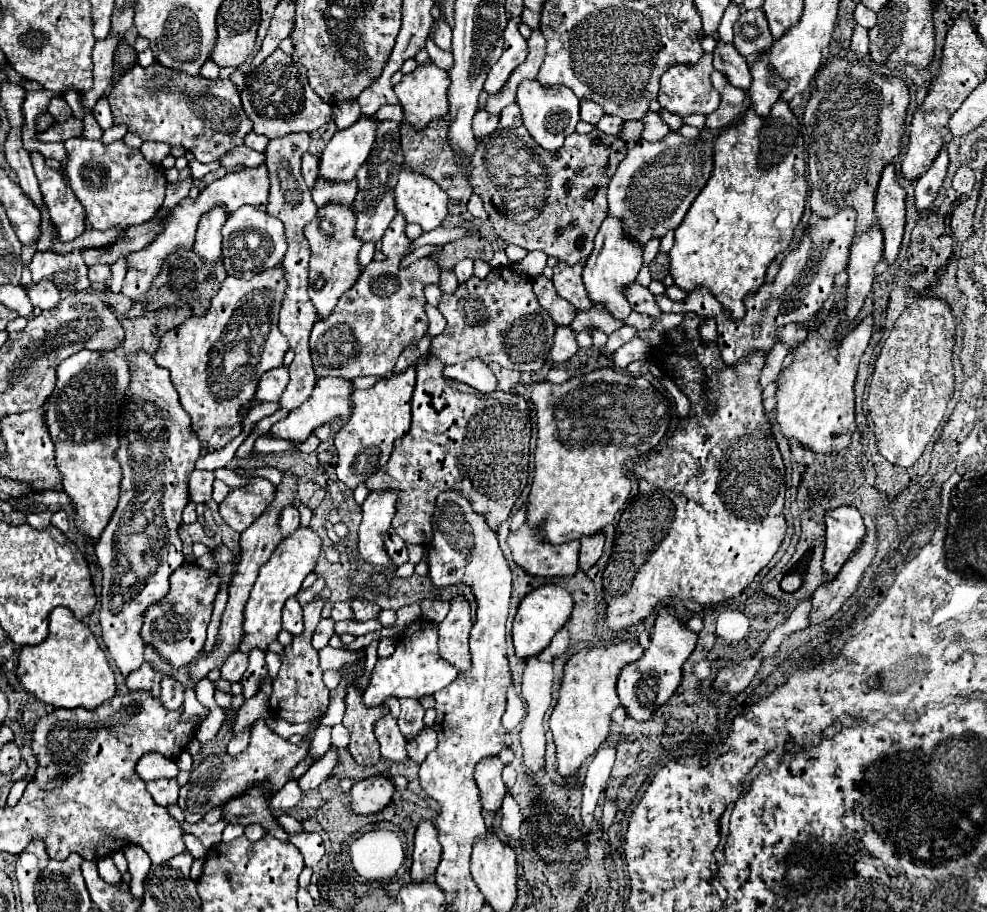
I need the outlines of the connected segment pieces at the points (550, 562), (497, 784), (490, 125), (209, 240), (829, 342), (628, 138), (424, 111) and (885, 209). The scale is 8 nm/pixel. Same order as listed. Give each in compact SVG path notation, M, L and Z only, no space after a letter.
M524 524L518 532L510 532L508 536L508 546L512 550L512 560L522 566L530 576L574 576L578 572L578 548L580 542L566 542L562 546L550 546L540 540L538 528L530 528Z
M484 758L476 766L476 784L480 788L482 808L488 812L496 812L502 806L502 798L506 794L506 786L502 782L504 764L498 758Z
M478 110L476 116L474 116L474 124L472 124L474 134L476 134L476 140L482 140L484 136L492 134L498 128L498 120L500 120L498 116L488 114L486 110Z
M222 206L206 212L200 222L198 222L198 230L196 230L196 242L194 242L194 250L198 256L202 256L204 260L222 260L222 252L220 252L220 228L226 222L228 214L226 210L222 210Z
M830 312L826 320L818 320L818 316L808 324L808 338L804 344L792 348L792 364L786 366L780 374L778 392L776 392L776 424L780 426L780 432L788 442L796 440L804 448L816 452L816 454L832 454L842 452L850 446L850 436L856 430L854 422L854 382L858 372L860 356L864 354L870 336L872 336L872 318L864 318L862 324L852 326L844 332L844 340L836 342L836 328L840 324L840 318L836 312Z
M628 120L622 124L618 138L624 140L626 144L634 144L636 140L640 140L640 132L642 132L642 122L640 120Z
M434 64L418 66L412 74L406 74L394 86L394 92L404 110L404 122L414 130L422 130L434 118L446 116L448 86L450 78L446 70L440 70Z
M894 164L886 166L882 172L882 180L876 192L876 216L884 234L884 260L892 266L900 252L900 242L904 234L904 196L906 192L900 188Z

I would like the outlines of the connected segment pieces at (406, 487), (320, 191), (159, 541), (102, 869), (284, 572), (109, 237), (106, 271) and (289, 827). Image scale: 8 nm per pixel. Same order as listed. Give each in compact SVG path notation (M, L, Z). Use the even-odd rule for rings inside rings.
M430 356L416 364L412 426L394 444L386 466L366 480L368 490L398 490L392 528L408 544L426 548L432 544L432 512L440 492L460 492L496 532L528 482L532 430L528 400L502 390L482 394L444 378L442 370L444 364Z
M316 182L312 188L312 196L316 206L326 206L326 204L344 204L350 206L358 194L358 182Z
M144 350L128 360L130 366L130 384L124 394L124 406L120 410L118 440L120 448L116 450L116 460L122 466L122 494L118 508L104 528L100 540L96 542L96 556L102 568L102 606L100 606L100 626L102 638L108 648L110 658L124 678L132 670L138 670L144 662L144 642L140 638L144 610L162 600L170 590L170 574L182 566L182 542L178 538L178 528L182 524L182 510L188 504L188 476L194 470L194 464L200 456L200 442L190 430L190 416L182 410L178 402L178 392L170 382L166 368L158 366Z
M102 858L102 862L98 862L98 872L100 872L100 876L102 876L108 884L116 884L116 882L120 882L120 878L122 878L120 872L116 870L112 858Z
M298 528L290 538L282 540L272 558L260 568L260 576L250 592L250 598L244 606L244 636L242 636L242 642L238 646L240 652L250 652L254 648L258 650L268 650L268 646L278 638L280 630L282 630L282 624L280 624L280 614L282 614L282 606L284 602L290 598L290 596L296 596L300 586L302 586L302 580L314 570L316 566L316 560L320 556L320 550L322 550L322 544L320 544L320 538L314 530L310 528Z
M88 228L84 230L82 236L78 236L74 242L68 242L68 244L62 244L58 240L58 236L54 238L54 244L52 244L52 250L58 252L58 254L66 254L66 252L72 252L72 250L82 250L82 248L100 248L100 246L108 246L112 244L124 230L122 228L110 228L106 232L98 232L94 228Z
M94 264L88 272L88 278L92 282L108 282L110 280L110 266L108 264L106 266L104 264Z
M288 814L280 816L280 826L282 826L282 828L288 832L288 834L300 834L300 832L304 832L302 824L300 824L296 818L288 816Z

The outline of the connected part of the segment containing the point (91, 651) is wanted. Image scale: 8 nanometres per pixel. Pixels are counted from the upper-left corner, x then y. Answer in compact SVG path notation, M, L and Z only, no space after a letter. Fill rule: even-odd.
M54 608L52 610L50 634L42 644L22 648L22 652L18 656L16 676L18 676L18 680L26 692L34 694L40 702L50 704L54 708L78 708L78 706L82 706L86 710L94 710L102 702L110 700L116 694L116 680L114 680L114 672L106 660L106 654L98 646L92 632L84 624L80 624L68 608Z

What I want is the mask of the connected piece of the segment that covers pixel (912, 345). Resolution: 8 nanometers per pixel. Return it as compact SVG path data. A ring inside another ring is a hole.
M920 298L896 320L874 364L868 408L874 434L880 436L876 446L878 452L896 466L912 466L942 422L946 404L954 392L952 358L948 354L954 346L954 330L954 314L946 302Z

